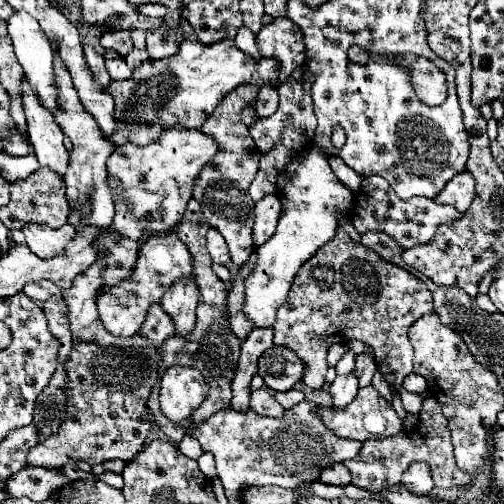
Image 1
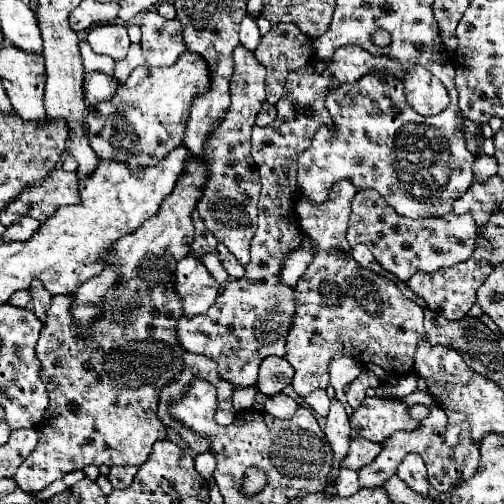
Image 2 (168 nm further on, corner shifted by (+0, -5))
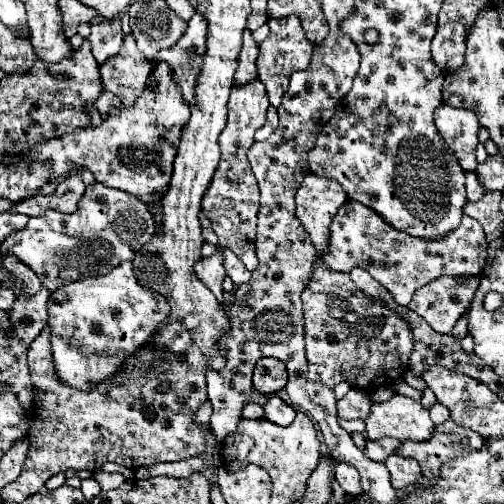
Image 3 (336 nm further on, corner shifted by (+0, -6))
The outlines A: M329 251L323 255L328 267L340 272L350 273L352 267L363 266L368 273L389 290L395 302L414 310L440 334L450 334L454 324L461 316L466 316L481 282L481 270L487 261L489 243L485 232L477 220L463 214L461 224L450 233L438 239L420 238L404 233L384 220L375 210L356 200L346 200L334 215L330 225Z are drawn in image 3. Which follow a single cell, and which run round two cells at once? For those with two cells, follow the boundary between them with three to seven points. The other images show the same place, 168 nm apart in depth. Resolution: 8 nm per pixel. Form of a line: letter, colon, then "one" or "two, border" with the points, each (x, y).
A: two, border (480, 275), (440, 275), (422, 285), (412, 295), (407, 306)

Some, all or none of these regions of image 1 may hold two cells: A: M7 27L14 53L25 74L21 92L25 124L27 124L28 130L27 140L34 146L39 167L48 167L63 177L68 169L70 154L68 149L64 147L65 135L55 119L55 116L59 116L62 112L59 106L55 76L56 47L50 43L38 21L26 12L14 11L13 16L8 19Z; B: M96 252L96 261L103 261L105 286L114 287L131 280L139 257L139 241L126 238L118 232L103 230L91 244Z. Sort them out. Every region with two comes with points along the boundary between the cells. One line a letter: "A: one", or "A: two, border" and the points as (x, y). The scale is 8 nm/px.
A: two, border (25, 78), (28, 85), (35, 92), (39, 103), (54, 117)
B: one

